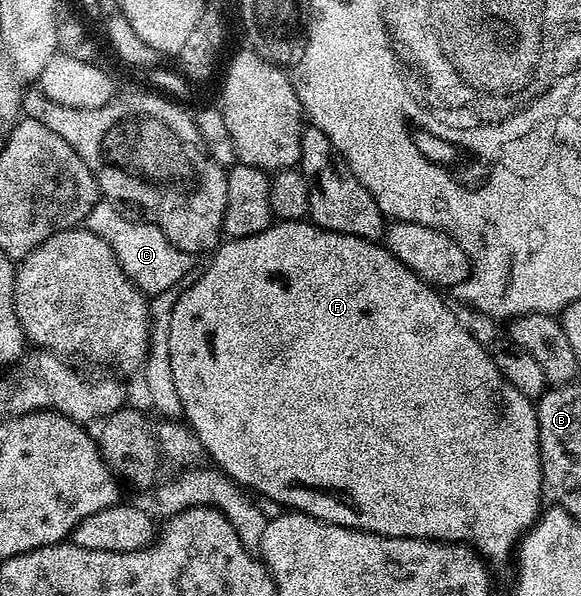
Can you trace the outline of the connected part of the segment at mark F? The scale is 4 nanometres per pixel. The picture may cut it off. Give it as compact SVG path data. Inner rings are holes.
M283 221L273 222L272 226L266 228L262 233L254 233L254 237L242 237L241 239L228 239L221 242L216 248L208 268L193 281L187 288L181 290L178 301L172 310L172 316L168 322L168 344L170 345L170 370L174 373L174 386L178 389L178 401L182 401L184 410L183 418L187 426L192 428L196 439L200 442L203 454L208 454L213 464L223 471L241 487L257 496L272 498L280 503L285 509L303 511L305 515L312 515L315 519L321 519L327 523L337 523L343 527L353 527L359 531L369 531L375 535L385 535L395 539L434 539L441 543L462 543L479 553L485 560L504 559L508 554L517 550L518 544L524 538L536 520L542 514L540 507L540 494L545 494L544 474L542 473L542 461L540 460L540 438L538 437L538 417L533 400L522 397L506 377L494 365L491 350L484 347L460 324L460 319L444 304L444 299L437 288L431 287L429 283L421 281L413 271L398 257L388 252L388 248L371 239L359 239L353 235L343 235L333 231L324 231L311 221L299 223L286 223Z

